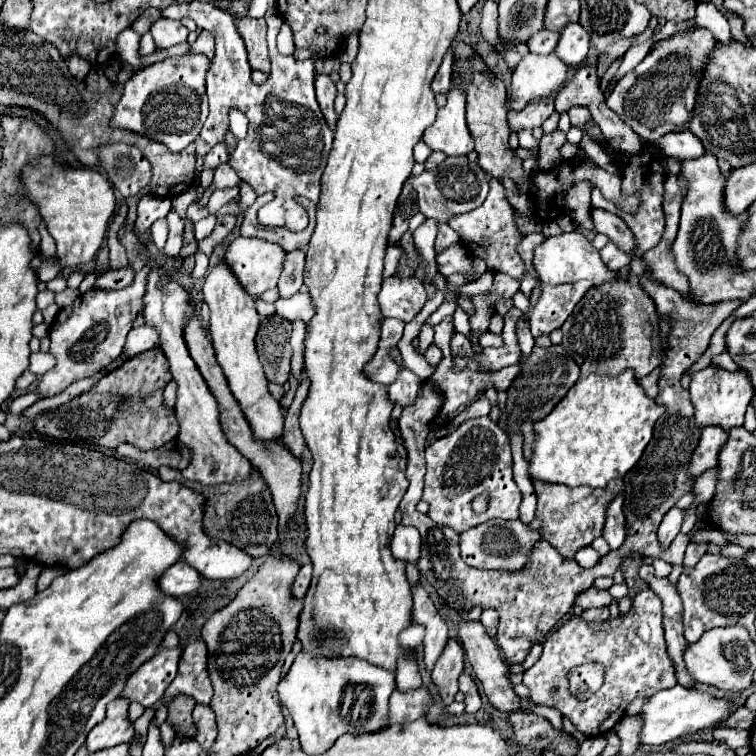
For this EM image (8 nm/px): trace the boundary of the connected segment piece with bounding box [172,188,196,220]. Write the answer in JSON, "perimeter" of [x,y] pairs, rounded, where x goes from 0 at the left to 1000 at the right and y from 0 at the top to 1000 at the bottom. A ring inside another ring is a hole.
{"perimeter":[[[249,249],[243,251],[243,257],[235,257],[230,265],[228,265],[228,275],[233,278],[233,283],[238,283],[243,291],[246,291],[246,278],[249,272],[259,265],[259,251],[257,249]]]}

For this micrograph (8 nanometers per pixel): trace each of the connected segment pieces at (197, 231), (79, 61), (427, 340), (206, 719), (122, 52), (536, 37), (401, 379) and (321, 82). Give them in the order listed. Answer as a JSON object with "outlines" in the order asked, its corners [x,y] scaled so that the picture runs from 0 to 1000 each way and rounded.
{"outlines":[[[[272,286],[270,291],[257,294],[257,312],[259,312],[259,317],[265,320],[267,315],[278,312],[280,304],[283,304],[283,299],[286,299],[286,286]]],[[[93,71],[93,77],[87,79],[87,85],[90,85],[90,93],[93,93],[95,101],[114,103],[114,98],[119,95],[119,85],[111,77],[103,77],[103,71]]],[[[565,429],[560,430],[556,435],[553,447],[554,447],[553,464],[556,466],[556,468],[560,470],[565,460],[573,454],[574,434]]],[[[259,934],[257,942],[257,958],[259,958],[259,981],[265,981],[267,992],[275,995],[280,989],[280,981],[286,979],[286,950],[283,942],[272,934]]],[[[175,37],[164,40],[164,45],[159,45],[153,53],[153,71],[169,85],[183,87],[188,82],[188,74],[183,74],[183,45],[175,42]]],[[[714,40],[709,45],[704,45],[704,50],[698,50],[698,63],[704,71],[730,71],[735,58],[738,58],[738,50],[741,45],[735,42],[728,42],[728,40]]],[[[519,460],[519,474],[532,484],[526,500],[513,511],[513,521],[516,521],[516,529],[519,532],[526,532],[532,540],[542,532],[548,532],[553,516],[556,516],[556,500],[550,495],[545,495],[534,479],[532,479],[532,471],[529,471],[529,463],[526,460]]],[[[421,98],[418,101],[418,130],[423,135],[423,146],[437,167],[437,172],[444,169],[444,148],[442,148],[442,130],[444,130],[444,114],[442,108],[437,106],[437,101],[429,101],[429,98]]]]}

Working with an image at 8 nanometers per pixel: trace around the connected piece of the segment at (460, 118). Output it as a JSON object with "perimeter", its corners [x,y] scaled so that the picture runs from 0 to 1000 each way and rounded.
{"perimeter":[[[611,119],[593,122],[593,138],[579,146],[577,161],[558,180],[571,198],[585,198],[590,206],[619,206],[627,198],[627,185],[616,169],[614,138],[616,124]]]}

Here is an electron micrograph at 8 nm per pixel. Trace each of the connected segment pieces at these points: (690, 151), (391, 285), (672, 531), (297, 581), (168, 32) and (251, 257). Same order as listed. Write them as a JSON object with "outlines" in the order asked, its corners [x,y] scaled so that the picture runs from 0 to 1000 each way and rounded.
{"outlines":[[[[910,172],[878,177],[876,183],[868,185],[868,190],[870,190],[870,196],[881,206],[889,206],[889,209],[897,209],[897,212],[921,209],[921,206],[929,206],[931,204],[929,188],[915,175],[910,175]]],[[[516,365],[508,370],[500,389],[503,410],[508,421],[526,421],[542,426],[563,402],[563,384],[550,368],[524,368]]],[[[889,672],[889,675],[884,675],[884,680],[878,683],[878,690],[873,693],[873,701],[870,701],[870,717],[873,717],[873,725],[876,725],[876,728],[884,728],[886,720],[889,720],[889,714],[892,714],[894,706],[899,704],[902,680],[905,680],[905,675]]],[[[402,746],[402,749],[397,751],[397,757],[394,757],[394,762],[389,765],[386,775],[384,775],[389,791],[394,791],[394,794],[402,791],[405,780],[407,780],[407,775],[410,775],[410,765],[413,765],[413,746]]],[[[209,24],[198,34],[198,45],[201,45],[201,50],[204,50],[204,56],[206,56],[209,63],[225,63],[225,61],[233,61],[233,58],[238,58],[238,56],[246,53],[249,37],[243,37],[233,26]]],[[[317,312],[302,325],[296,347],[304,352],[317,378],[331,392],[341,392],[357,381],[365,381],[376,339],[378,333],[368,323]]]]}

